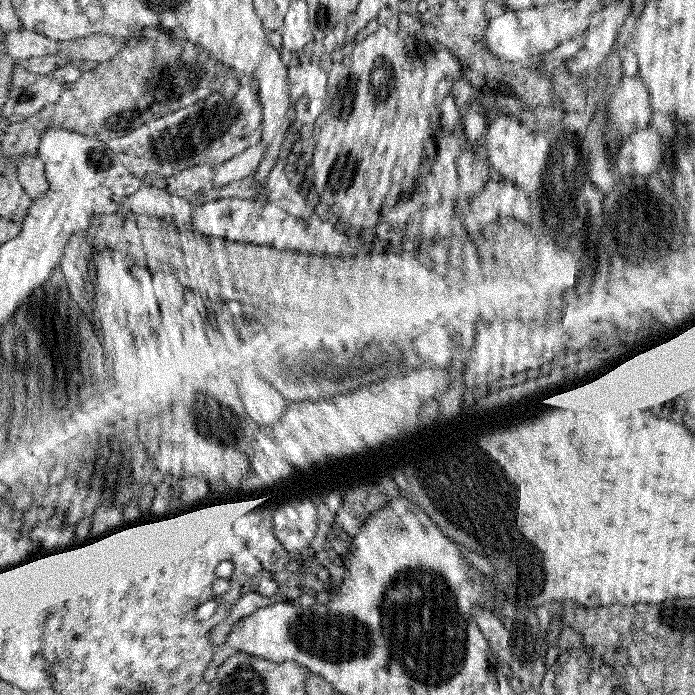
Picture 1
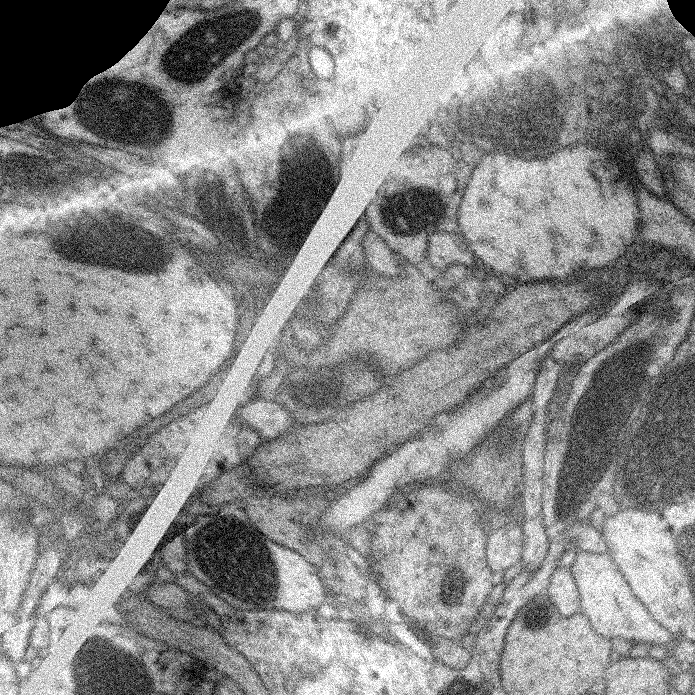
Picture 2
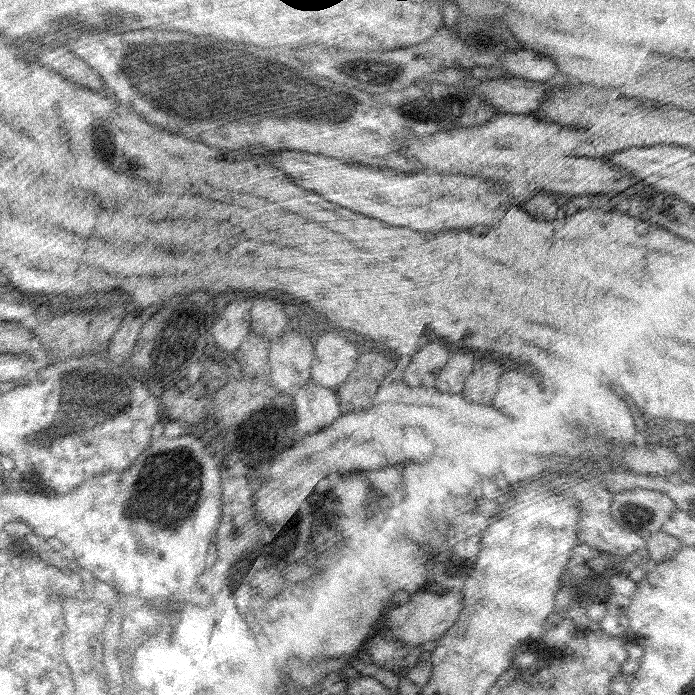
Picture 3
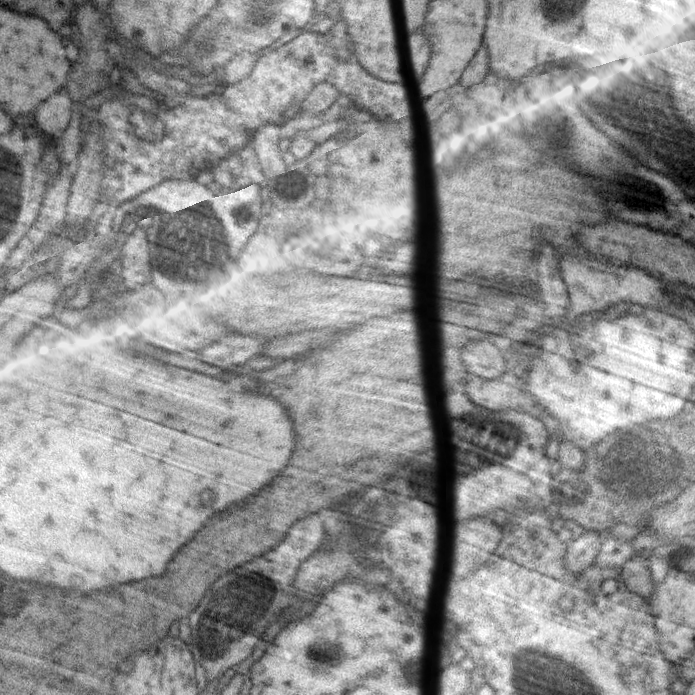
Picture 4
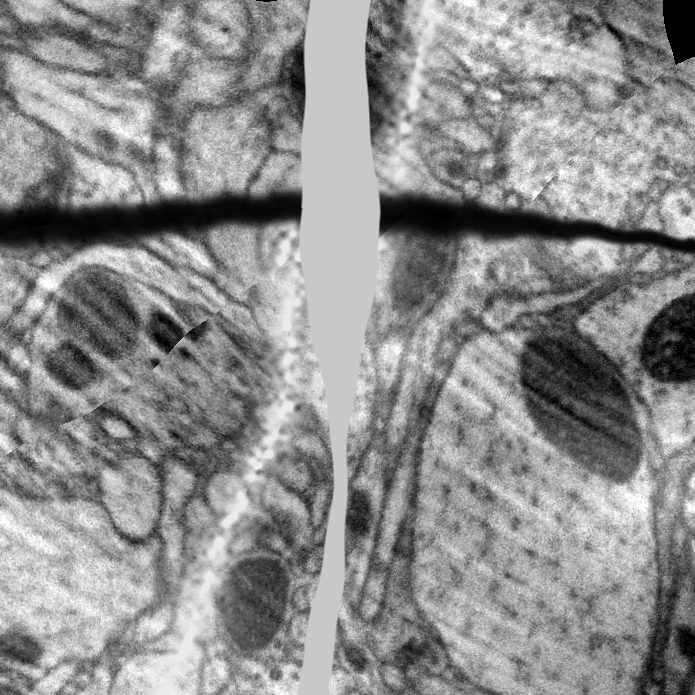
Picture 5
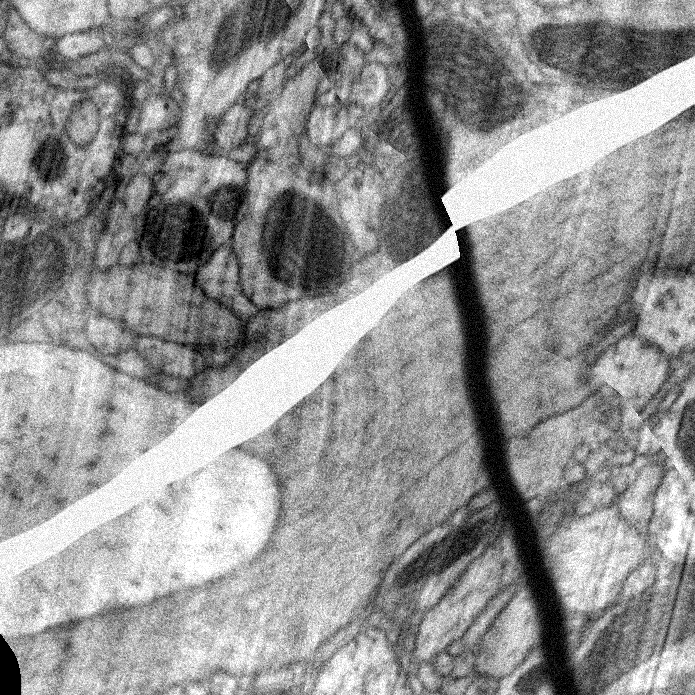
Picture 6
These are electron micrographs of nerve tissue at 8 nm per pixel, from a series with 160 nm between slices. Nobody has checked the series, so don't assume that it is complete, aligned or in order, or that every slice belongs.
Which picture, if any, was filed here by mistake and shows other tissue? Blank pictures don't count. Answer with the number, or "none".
3

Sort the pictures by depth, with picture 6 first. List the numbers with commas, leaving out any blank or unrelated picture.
6, 4, 2, 1, 5

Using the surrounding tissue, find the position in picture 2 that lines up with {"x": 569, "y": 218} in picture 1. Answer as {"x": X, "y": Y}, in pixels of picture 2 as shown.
{"x": 232, "y": 549}

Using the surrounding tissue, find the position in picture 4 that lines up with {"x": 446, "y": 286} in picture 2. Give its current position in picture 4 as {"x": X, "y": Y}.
{"x": 452, "y": 358}

